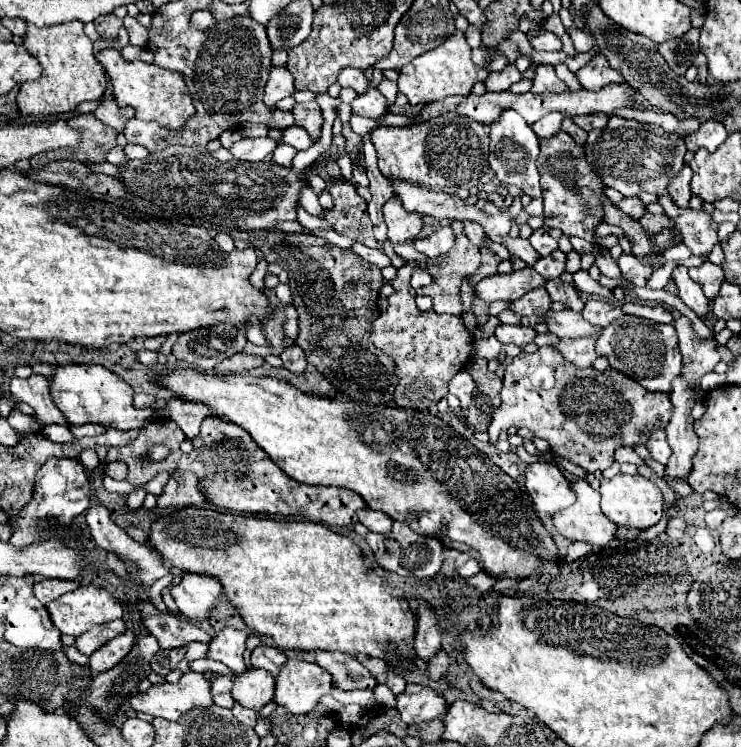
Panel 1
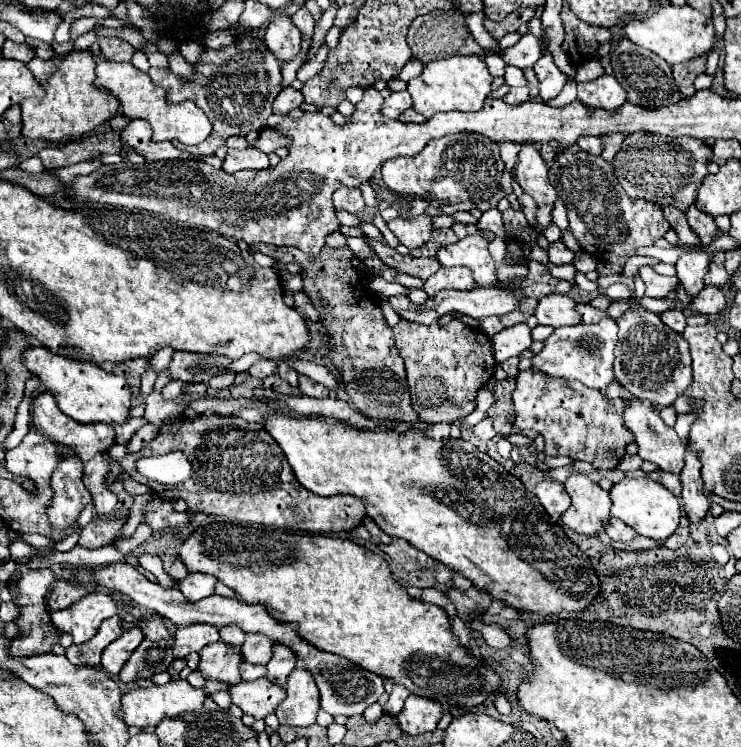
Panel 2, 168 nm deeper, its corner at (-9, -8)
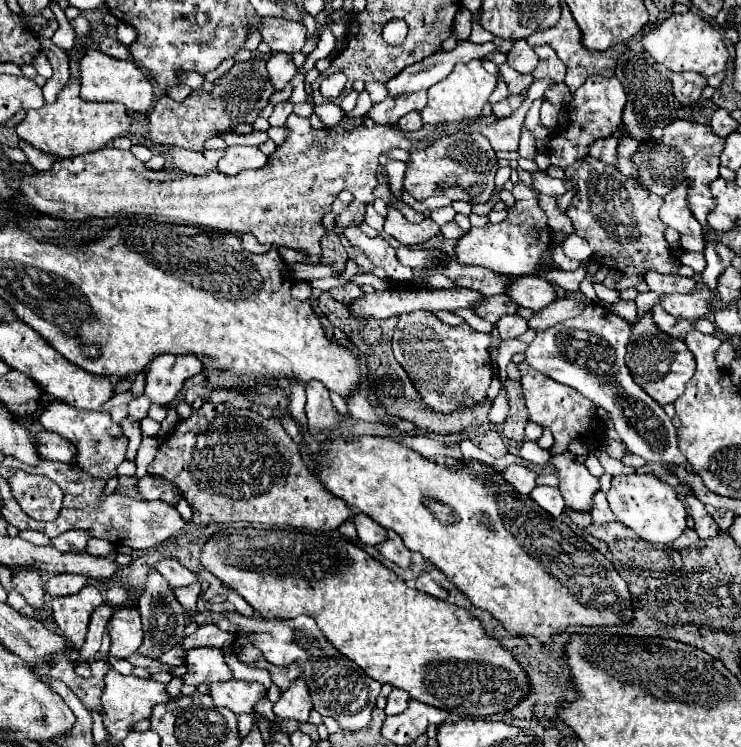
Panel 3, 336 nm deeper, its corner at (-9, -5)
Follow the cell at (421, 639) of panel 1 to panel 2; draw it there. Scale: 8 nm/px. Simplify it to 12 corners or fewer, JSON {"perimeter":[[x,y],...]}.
{"perimeter":[[424,589],[422,601],[442,607],[450,619],[456,613],[452,601],[438,589]]}

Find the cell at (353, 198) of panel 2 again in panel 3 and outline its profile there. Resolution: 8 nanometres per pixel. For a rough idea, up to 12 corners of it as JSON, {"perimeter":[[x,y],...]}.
{"perimeter":[[352,200],[336,216],[338,226],[346,228],[364,222],[362,202]]}

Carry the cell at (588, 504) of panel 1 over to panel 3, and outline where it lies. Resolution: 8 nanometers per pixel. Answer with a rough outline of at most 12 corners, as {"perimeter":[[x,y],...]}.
{"perimeter":[[570,452],[554,456],[566,506],[590,514],[598,478]]}

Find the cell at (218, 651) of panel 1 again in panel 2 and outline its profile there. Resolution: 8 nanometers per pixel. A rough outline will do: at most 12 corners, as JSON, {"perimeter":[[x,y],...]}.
{"perimeter":[[222,641],[206,645],[204,679],[236,685],[242,657]]}

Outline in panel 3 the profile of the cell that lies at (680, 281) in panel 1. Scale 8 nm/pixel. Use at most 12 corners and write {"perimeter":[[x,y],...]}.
{"perimeter":[[686,184],[664,196],[660,220],[680,234],[684,252],[704,252],[702,226],[686,202]]}

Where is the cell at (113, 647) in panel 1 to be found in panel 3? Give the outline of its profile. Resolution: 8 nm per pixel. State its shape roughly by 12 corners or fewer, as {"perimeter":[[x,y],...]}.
{"perimeter":[[120,608],[108,656],[128,658],[142,642],[140,612]]}

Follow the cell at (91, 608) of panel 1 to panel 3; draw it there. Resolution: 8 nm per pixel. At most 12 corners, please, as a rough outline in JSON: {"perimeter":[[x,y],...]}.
{"perimeter":[[96,586],[52,600],[52,618],[78,650],[92,610],[104,598]]}

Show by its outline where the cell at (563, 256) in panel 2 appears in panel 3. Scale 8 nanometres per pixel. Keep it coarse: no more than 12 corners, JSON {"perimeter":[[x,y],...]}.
{"perimeter":[[576,234],[562,242],[562,250],[572,260],[592,258],[588,242]]}

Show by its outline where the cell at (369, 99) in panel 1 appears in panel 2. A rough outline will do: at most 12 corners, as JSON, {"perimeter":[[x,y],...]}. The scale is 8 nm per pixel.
{"perimeter":[[408,91],[392,93],[384,99],[382,113],[398,119],[400,113],[412,107]]}

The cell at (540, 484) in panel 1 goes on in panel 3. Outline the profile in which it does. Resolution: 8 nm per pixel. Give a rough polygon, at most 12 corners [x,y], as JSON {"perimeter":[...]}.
{"perimeter":[[536,486],[530,498],[552,516],[564,512],[558,488]]}

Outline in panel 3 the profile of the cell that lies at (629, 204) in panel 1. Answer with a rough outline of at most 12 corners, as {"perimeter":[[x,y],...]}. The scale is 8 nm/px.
{"perimeter":[[592,156],[564,174],[594,262],[676,274],[660,196]]}

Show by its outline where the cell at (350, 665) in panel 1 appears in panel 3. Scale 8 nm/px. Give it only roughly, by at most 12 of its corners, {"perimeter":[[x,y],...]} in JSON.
{"perimeter":[[188,610],[246,636],[276,666],[298,662],[314,710],[368,726],[380,682],[310,616]]}

